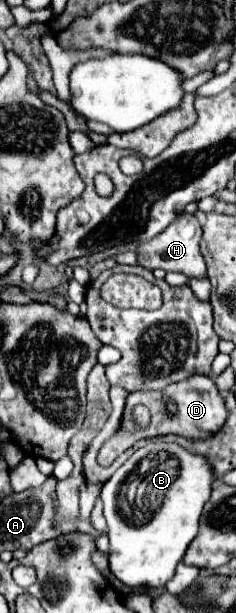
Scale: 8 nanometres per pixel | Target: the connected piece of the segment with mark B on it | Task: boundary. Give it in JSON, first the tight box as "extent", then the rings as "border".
{"extent":[101,442,215,588],"border":[[[147,442],[105,482],[101,500],[105,504],[107,534],[111,540],[109,568],[111,572],[131,588],[163,588],[175,574],[175,566],[181,562],[187,546],[199,532],[199,518],[207,498],[211,496],[211,484],[215,476],[205,456],[193,454],[177,444]]]}

